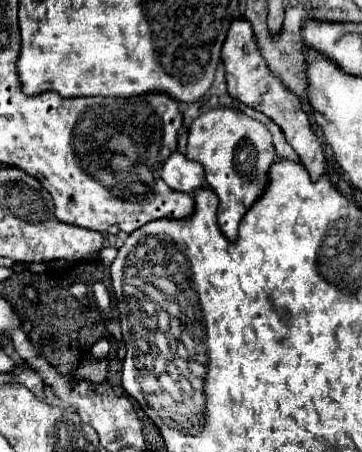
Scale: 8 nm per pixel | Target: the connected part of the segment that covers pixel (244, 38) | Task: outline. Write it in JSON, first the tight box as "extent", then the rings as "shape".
{"extent":[222,20,330,182],"shape":[[[232,20],[226,42],[222,46],[222,64],[226,68],[228,94],[232,98],[240,100],[242,104],[266,114],[270,120],[274,120],[282,128],[288,144],[298,152],[300,162],[304,162],[310,178],[316,182],[330,166],[326,160],[324,146],[318,140],[308,116],[302,112],[300,100],[292,92],[288,92],[284,88],[284,84],[268,70],[266,60],[262,58],[258,46],[256,46],[256,38],[254,38],[254,32],[252,32],[252,26],[248,20]]]}

